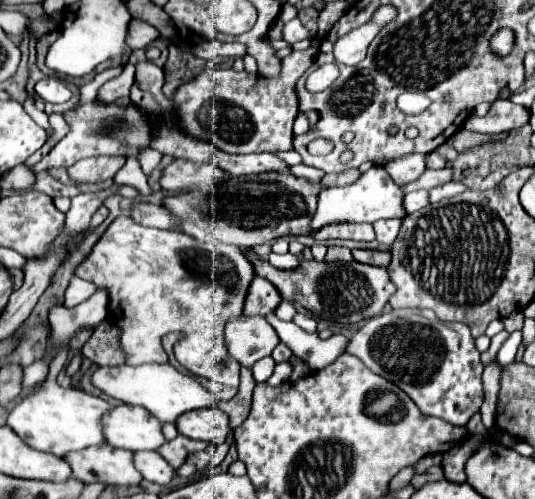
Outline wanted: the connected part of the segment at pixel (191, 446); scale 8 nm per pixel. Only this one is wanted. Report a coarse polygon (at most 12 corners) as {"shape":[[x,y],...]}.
{"shape":[[177,435],[159,453],[179,469],[195,451],[205,451],[207,443]]}

